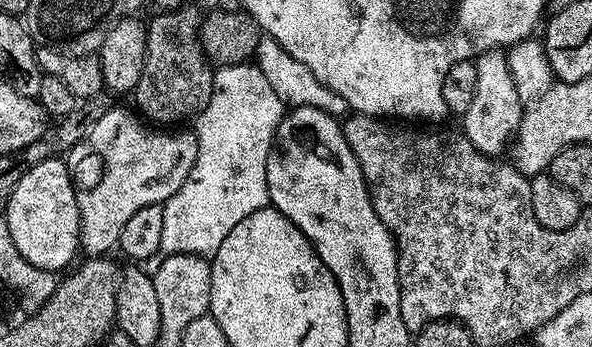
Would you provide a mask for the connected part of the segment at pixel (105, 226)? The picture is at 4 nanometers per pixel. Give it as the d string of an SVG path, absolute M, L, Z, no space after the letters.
M117 105L88 129L88 135L66 152L65 162L71 174L71 184L77 197L79 210L79 245L87 257L103 257L119 246L121 229L137 209L149 205L162 205L189 177L197 157L197 137L191 129L156 129L148 125L134 110L122 111Z

